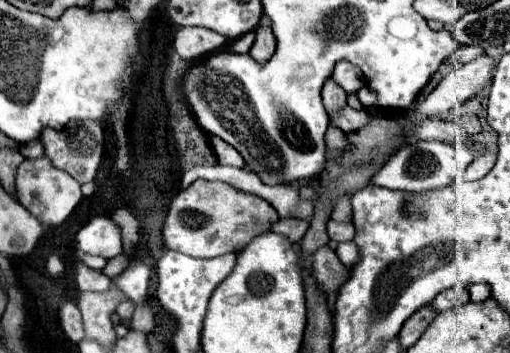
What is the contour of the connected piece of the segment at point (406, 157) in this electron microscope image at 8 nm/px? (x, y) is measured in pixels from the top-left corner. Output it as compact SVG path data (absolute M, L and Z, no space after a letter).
M417 141L411 145L401 147L373 177L371 183L387 189L401 189L401 191L429 191L439 189L455 179L465 175L467 165L473 161L473 151L465 143L443 143L443 141Z

